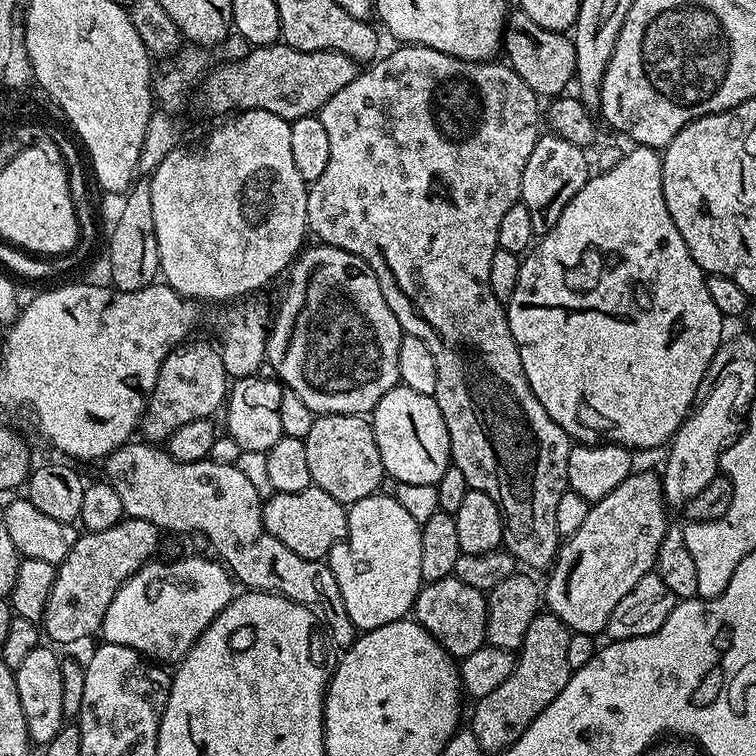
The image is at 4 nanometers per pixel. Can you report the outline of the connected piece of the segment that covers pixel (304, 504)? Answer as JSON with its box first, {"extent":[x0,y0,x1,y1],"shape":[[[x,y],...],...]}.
{"extent":[262,486,348,560],"shape":[[[315,486],[298,490],[298,494],[272,492],[263,501],[262,507],[266,530],[274,534],[278,542],[290,546],[294,554],[302,554],[302,558],[324,560],[333,546],[340,543],[348,532],[348,508],[330,498],[326,490]]]}

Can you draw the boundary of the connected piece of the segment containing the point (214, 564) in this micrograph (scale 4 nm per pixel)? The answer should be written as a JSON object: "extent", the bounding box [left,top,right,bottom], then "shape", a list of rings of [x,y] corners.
{"extent":[102,556,233,662],"shape":[[[184,556],[173,564],[149,562],[125,580],[106,610],[102,636],[107,643],[126,646],[152,662],[179,662],[208,624],[232,601],[233,577],[219,559]]]}

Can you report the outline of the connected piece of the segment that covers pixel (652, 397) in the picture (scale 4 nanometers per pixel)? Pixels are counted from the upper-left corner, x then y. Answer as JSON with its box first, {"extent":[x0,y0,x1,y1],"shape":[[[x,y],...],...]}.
{"extent":[506,146,726,450],"shape":[[[632,146],[612,169],[589,175],[582,190],[578,190],[578,194],[570,198],[566,210],[562,210],[558,222],[550,231],[543,233],[531,251],[523,257],[518,286],[514,286],[514,294],[506,302],[510,334],[520,348],[522,370],[530,382],[530,390],[534,390],[534,398],[542,402],[546,414],[550,414],[550,418],[562,426],[564,433],[580,444],[595,444],[601,440],[621,444],[629,450],[667,445],[697,403],[698,384],[704,380],[707,367],[726,336],[726,318],[718,306],[714,306],[710,290],[706,290],[706,274],[698,262],[694,262],[686,242],[682,242],[682,234],[678,234],[678,226],[674,226],[674,218],[670,218],[670,210],[666,210],[660,177],[661,159],[661,153],[655,148]]]}

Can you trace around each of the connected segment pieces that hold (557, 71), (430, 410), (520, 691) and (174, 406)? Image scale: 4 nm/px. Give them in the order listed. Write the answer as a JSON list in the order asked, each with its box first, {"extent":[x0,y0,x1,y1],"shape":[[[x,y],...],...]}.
[{"extent":[502,10,576,98],"shape":[[[519,10],[507,13],[502,52],[503,55],[508,55],[507,63],[516,71],[518,78],[522,78],[522,82],[526,82],[526,86],[530,86],[533,92],[542,96],[544,94],[547,98],[561,93],[576,71],[571,39],[563,32],[538,26],[538,22],[534,22],[525,12]]]},{"extent":[370,386,452,486],"shape":[[[403,386],[391,388],[378,406],[372,409],[370,423],[384,471],[392,475],[398,484],[415,482],[417,486],[436,485],[452,464],[450,434],[435,396],[418,394],[418,390]]]},{"extent":[470,610,571,753],"shape":[[[547,610],[541,611],[534,622],[530,622],[530,630],[526,630],[526,638],[518,650],[510,678],[506,678],[502,686],[490,690],[490,694],[475,701],[476,709],[472,712],[470,727],[474,738],[478,738],[478,746],[482,746],[485,753],[503,753],[566,686],[570,675],[566,646],[570,646],[571,637],[570,629]]]},{"extent":[139,343,230,442],"shape":[[[185,343],[172,349],[158,370],[156,384],[152,388],[152,395],[147,401],[144,414],[140,418],[139,431],[144,431],[143,439],[148,442],[164,442],[178,426],[186,426],[186,422],[191,420],[207,420],[215,417],[215,412],[219,413],[225,407],[226,397],[230,391],[230,377],[224,368],[224,363],[219,351],[208,344]]]}]

